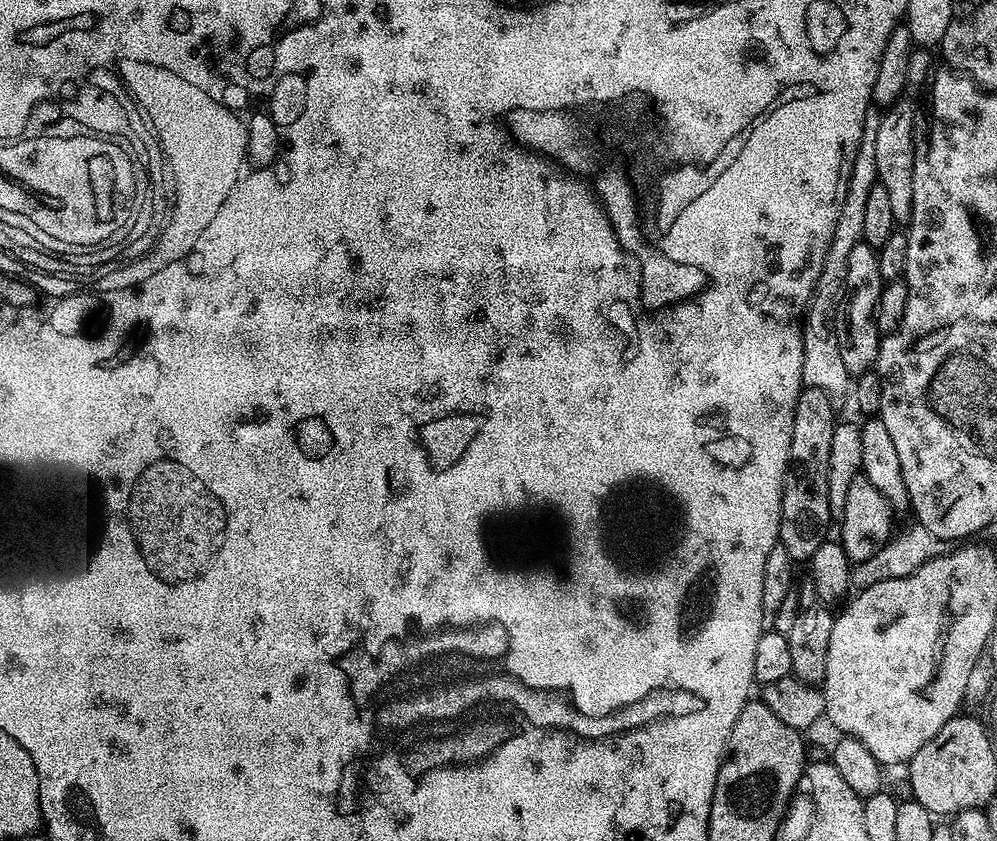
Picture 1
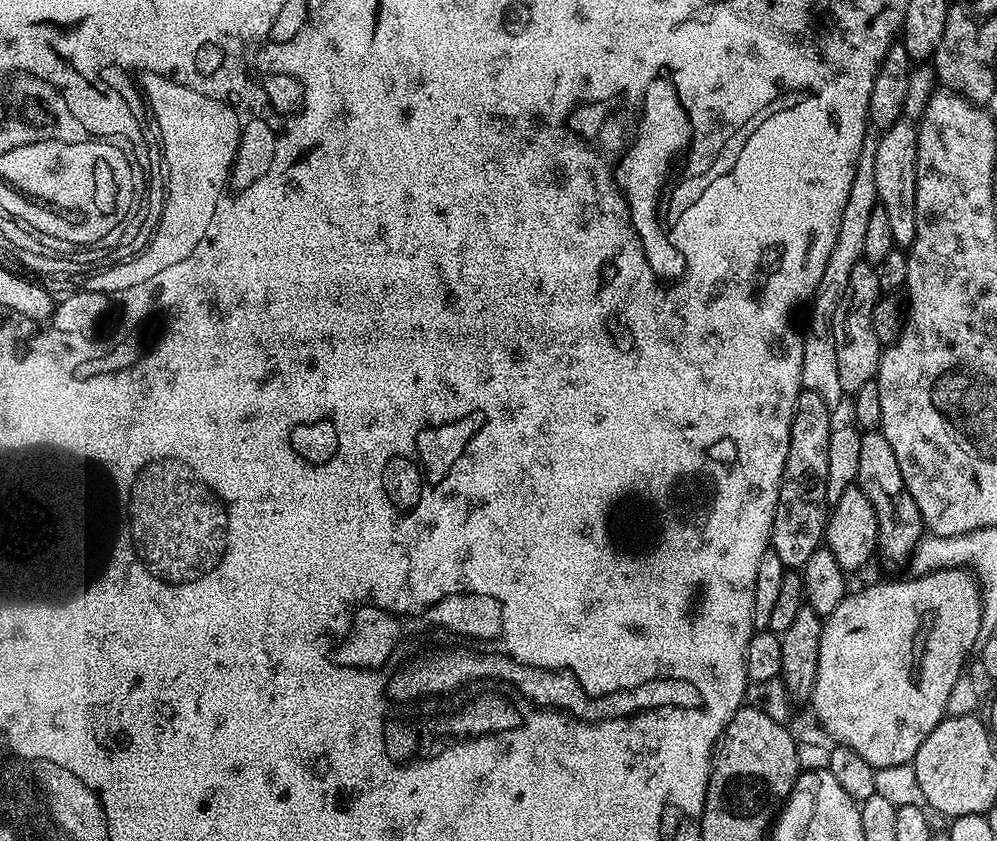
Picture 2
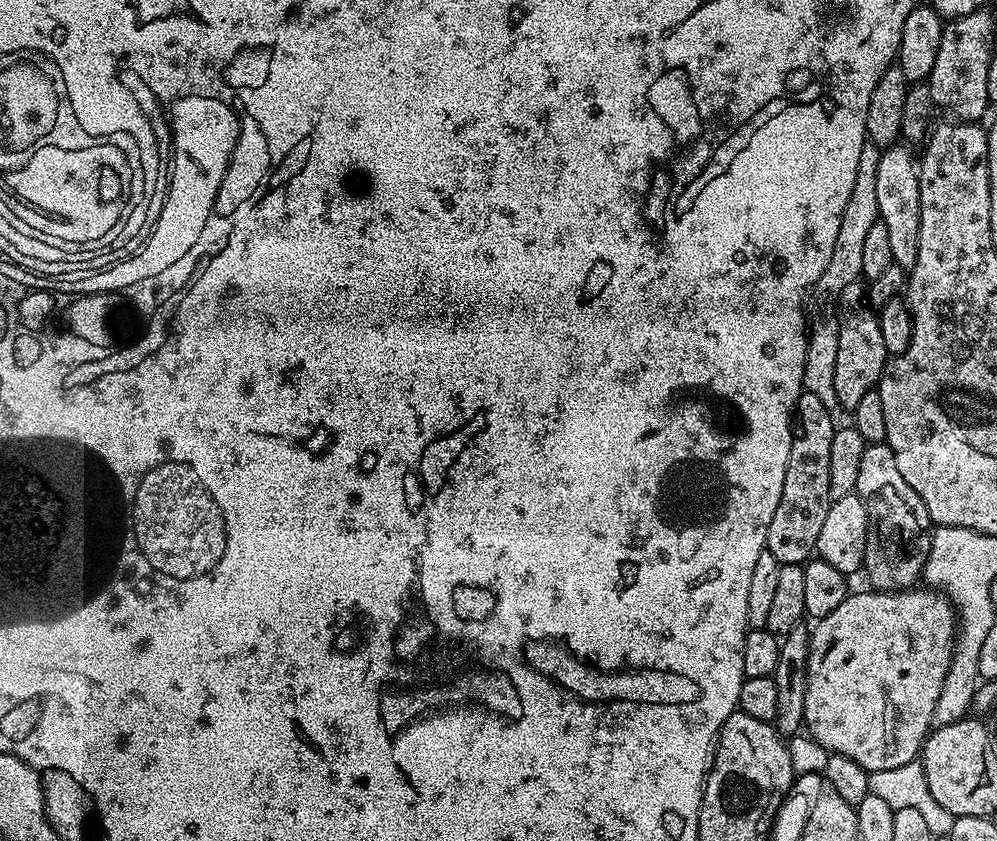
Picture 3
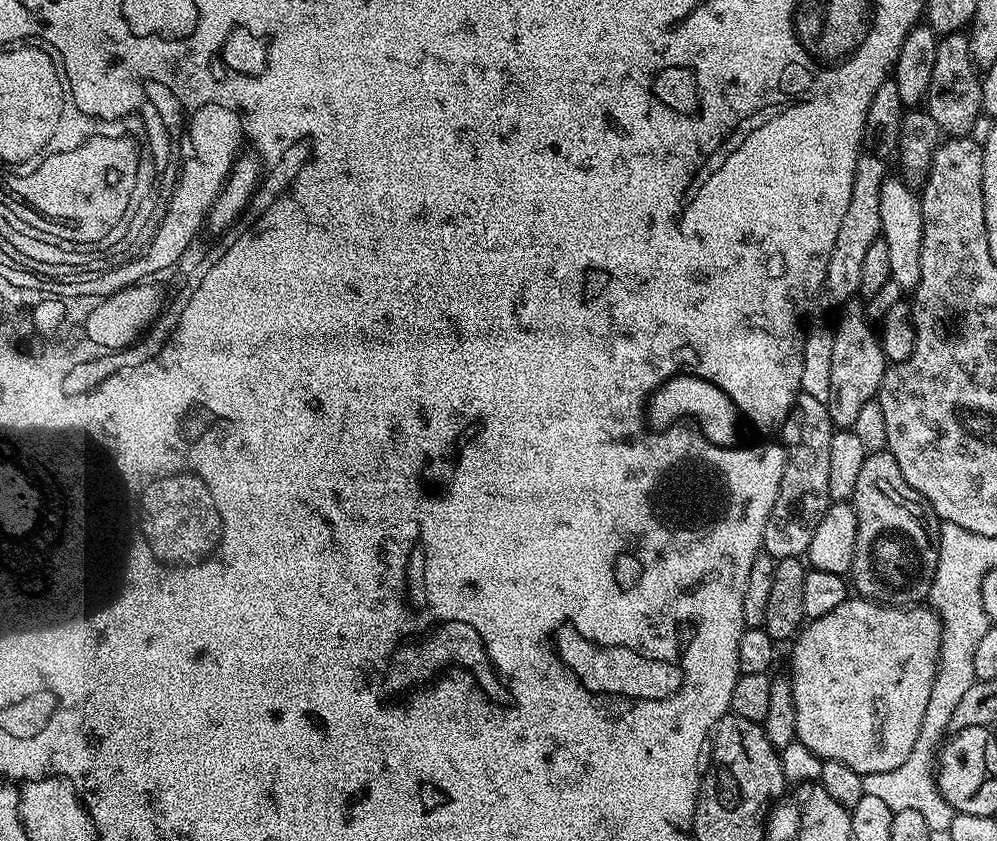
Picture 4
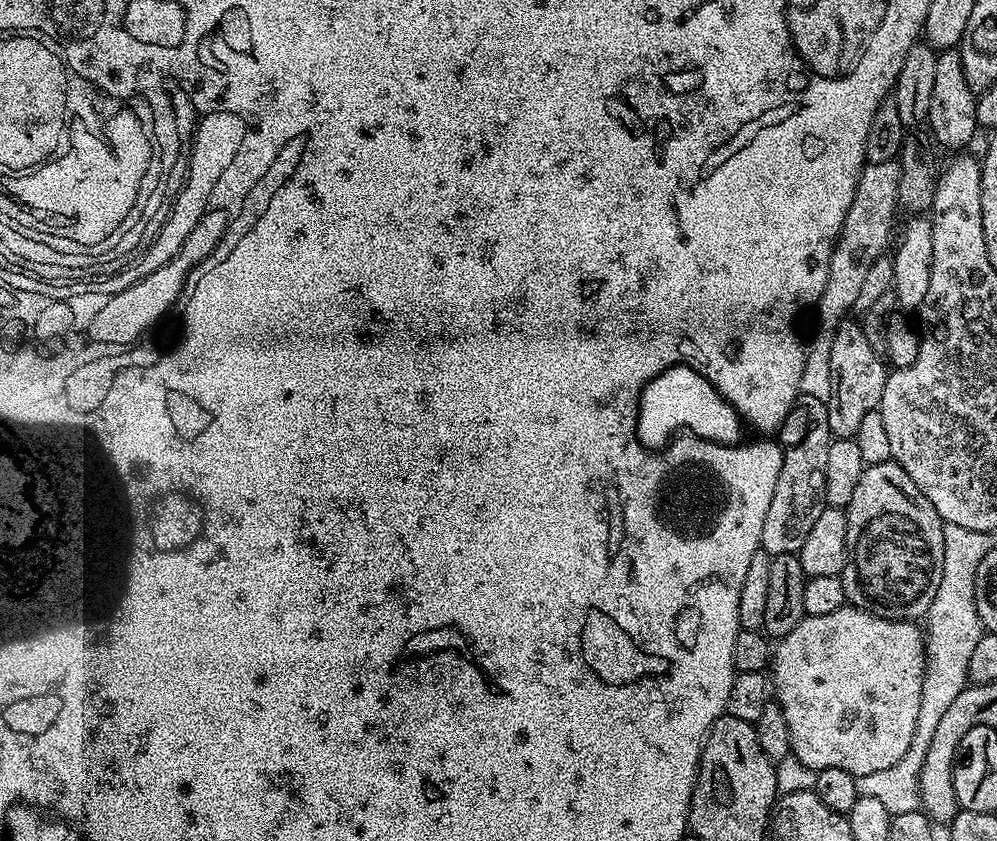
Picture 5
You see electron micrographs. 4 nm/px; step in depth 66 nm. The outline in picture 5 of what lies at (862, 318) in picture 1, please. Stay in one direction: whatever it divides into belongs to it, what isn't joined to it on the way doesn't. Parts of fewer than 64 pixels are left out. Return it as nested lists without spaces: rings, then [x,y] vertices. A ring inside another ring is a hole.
[[[841,323],[840,329],[834,334],[834,346],[830,346],[830,366],[834,369],[834,379],[826,403],[830,430],[836,438],[855,437],[862,418],[879,409],[882,390],[889,374],[881,353],[870,346],[863,327],[859,323],[848,323]]]

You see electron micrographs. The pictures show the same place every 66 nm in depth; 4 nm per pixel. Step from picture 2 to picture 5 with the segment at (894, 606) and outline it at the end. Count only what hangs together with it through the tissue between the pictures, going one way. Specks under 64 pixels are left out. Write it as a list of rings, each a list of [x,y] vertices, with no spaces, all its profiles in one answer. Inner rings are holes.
[[[845,606],[834,610],[834,614],[821,616],[805,616],[790,630],[790,634],[779,637],[777,646],[770,656],[770,684],[774,689],[775,703],[780,705],[782,714],[786,718],[786,726],[790,730],[792,743],[791,755],[796,756],[802,765],[812,768],[813,771],[846,770],[852,776],[878,774],[878,770],[890,770],[906,749],[910,746],[910,738],[914,738],[914,726],[918,720],[918,710],[922,700],[922,686],[925,672],[925,633],[919,623],[911,620],[884,620],[880,616],[873,616],[861,608]]]

